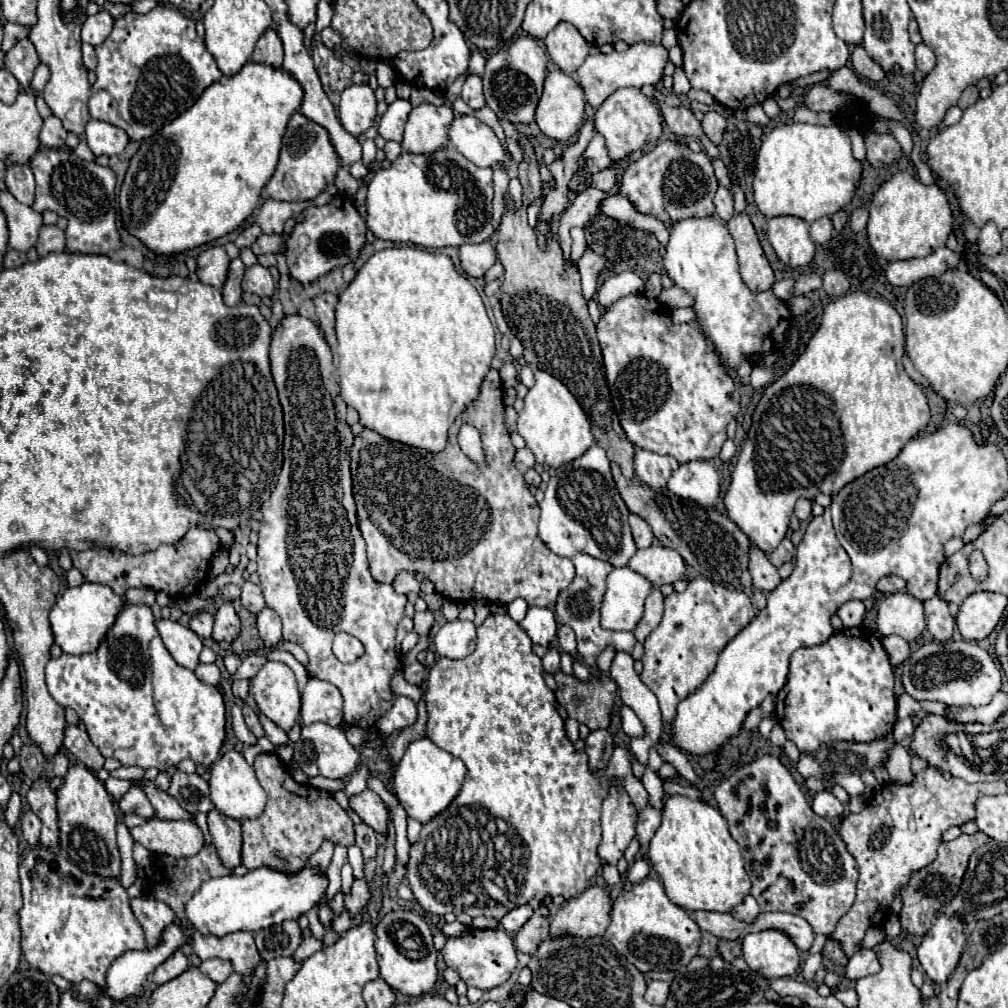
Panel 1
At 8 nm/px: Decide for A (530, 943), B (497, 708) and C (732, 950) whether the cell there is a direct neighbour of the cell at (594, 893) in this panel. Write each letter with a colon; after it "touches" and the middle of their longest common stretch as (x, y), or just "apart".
A: touches (549, 925)
B: touches (578, 893)
C: apart

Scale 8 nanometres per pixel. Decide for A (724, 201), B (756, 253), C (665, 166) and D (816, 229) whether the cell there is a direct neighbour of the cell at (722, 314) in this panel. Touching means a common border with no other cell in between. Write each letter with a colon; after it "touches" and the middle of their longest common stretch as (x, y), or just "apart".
A: touches (719, 219)
B: touches (739, 266)
C: touches (690, 216)
D: apart

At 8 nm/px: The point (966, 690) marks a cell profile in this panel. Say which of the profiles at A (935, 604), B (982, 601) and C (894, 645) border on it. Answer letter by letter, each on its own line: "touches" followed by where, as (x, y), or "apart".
A: touches (941, 640)
B: touches (969, 640)
C: touches (909, 655)

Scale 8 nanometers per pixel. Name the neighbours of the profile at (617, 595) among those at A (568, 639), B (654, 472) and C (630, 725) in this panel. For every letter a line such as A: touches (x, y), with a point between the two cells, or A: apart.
A: apart
B: apart
C: apart

